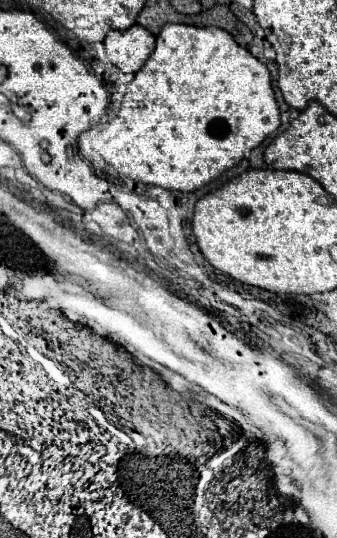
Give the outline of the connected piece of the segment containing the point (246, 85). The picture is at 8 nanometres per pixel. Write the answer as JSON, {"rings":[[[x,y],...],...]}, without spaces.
{"rings":[[[166,24],[156,38],[156,50],[128,84],[118,116],[100,128],[92,140],[92,148],[120,174],[136,182],[192,192],[236,166],[278,128],[280,110],[270,72],[258,58],[236,44],[222,28]]]}

